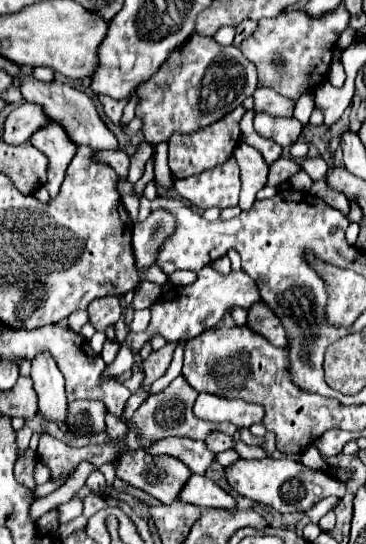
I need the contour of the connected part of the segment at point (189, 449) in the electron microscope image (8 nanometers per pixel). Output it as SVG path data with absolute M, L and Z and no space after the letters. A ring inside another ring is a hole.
M169 438L161 440L149 448L151 454L169 454L185 462L193 474L205 474L209 466L215 462L215 452L211 452L204 442L185 440L185 438Z

